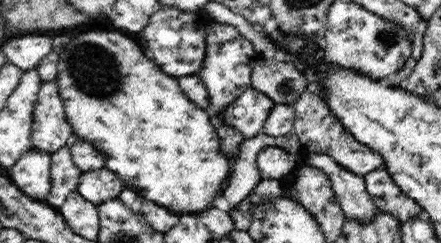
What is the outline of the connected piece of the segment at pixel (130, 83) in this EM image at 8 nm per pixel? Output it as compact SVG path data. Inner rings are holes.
M90 31L84 35L74 37L68 44L61 47L60 58L57 63L58 90L60 98L64 102L65 116L72 126L72 131L78 140L92 144L105 159L105 168L113 171L125 184L127 189L133 190L140 197L154 202L160 207L181 216L188 213L202 213L212 206L212 201L227 189L227 178L231 172L230 159L222 152L220 147L220 135L218 129L210 121L210 116L205 110L199 108L183 92L177 78L166 75L148 55L146 49L142 49L130 39L129 35L122 33L104 33L104 31Z

